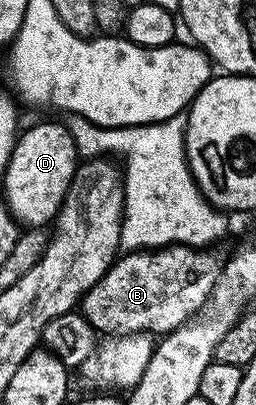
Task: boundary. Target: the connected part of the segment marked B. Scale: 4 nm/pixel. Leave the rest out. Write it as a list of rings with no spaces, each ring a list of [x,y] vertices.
[[[169,244],[166,248],[158,248],[155,250],[128,250],[125,251],[123,255],[112,261],[112,264],[108,267],[108,273],[84,295],[84,299],[81,300],[78,305],[79,311],[82,313],[84,319],[88,321],[88,325],[105,337],[129,336],[135,332],[147,332],[149,334],[157,334],[156,332],[160,332],[159,334],[170,334],[175,328],[185,327],[185,325],[191,321],[188,320],[191,316],[196,316],[203,310],[204,303],[211,298],[212,291],[216,288],[216,279],[218,279],[219,276],[221,279],[222,276],[222,264],[216,261],[216,256],[212,253],[212,250],[189,248],[187,244]]]

